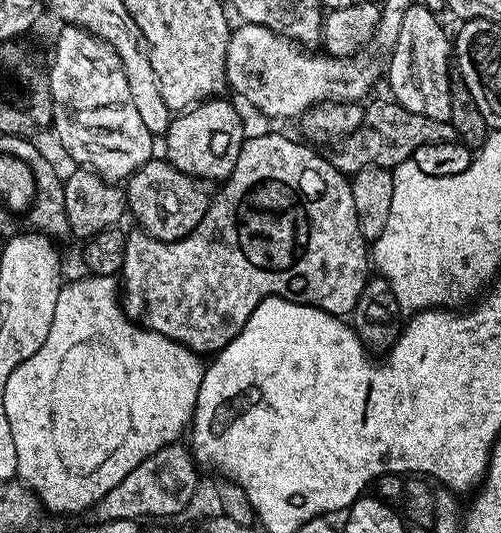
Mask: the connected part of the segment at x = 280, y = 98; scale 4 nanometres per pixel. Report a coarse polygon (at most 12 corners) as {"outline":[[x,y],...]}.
{"outline":[[260,24],[231,32],[227,86],[272,119],[361,102],[370,65]]}

